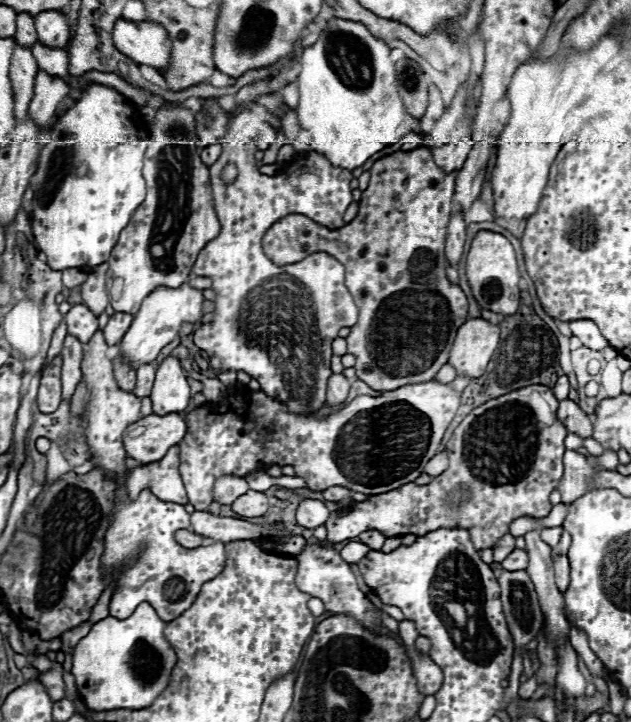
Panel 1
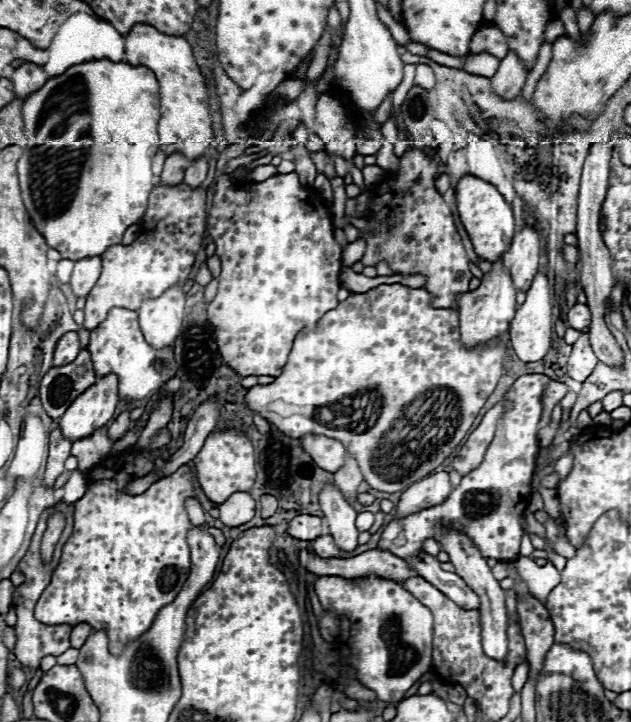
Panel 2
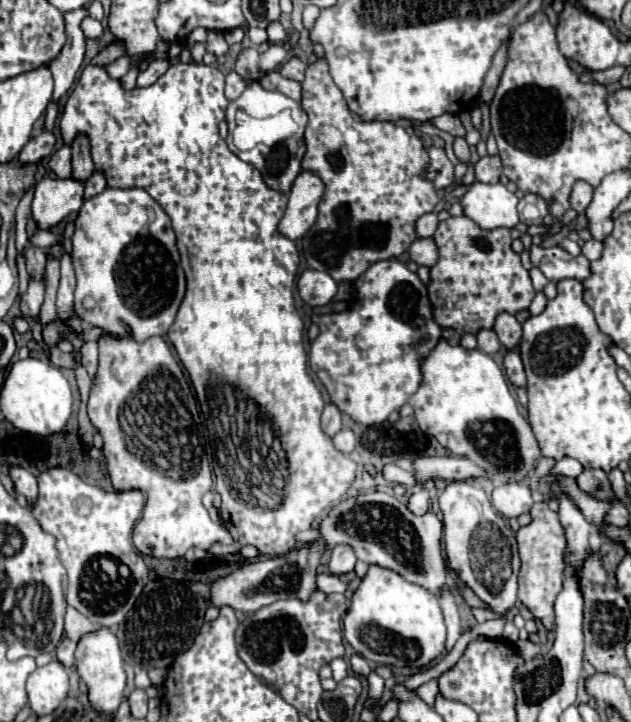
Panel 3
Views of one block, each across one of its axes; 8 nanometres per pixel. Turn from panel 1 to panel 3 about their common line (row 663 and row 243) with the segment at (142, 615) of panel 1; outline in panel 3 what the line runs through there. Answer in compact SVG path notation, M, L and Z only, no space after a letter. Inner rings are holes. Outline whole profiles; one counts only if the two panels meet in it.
M106 188L98 196L84 202L76 218L76 232L72 236L72 262L78 278L76 286L76 312L92 326L126 336L124 324L130 326L134 340L144 342L150 336L164 336L176 318L178 306L186 292L186 278L180 266L176 236L170 226L168 214L160 204L140 188ZM92 298L94 306L84 308L84 300Z

